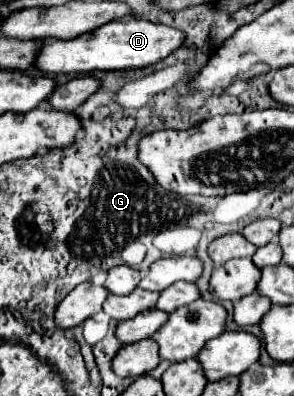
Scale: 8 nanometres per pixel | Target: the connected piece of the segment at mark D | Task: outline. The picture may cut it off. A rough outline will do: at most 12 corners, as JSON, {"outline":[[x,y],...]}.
{"outline":[[109,21],[73,41],[45,41],[41,73],[137,69],[163,61],[183,33]]}

